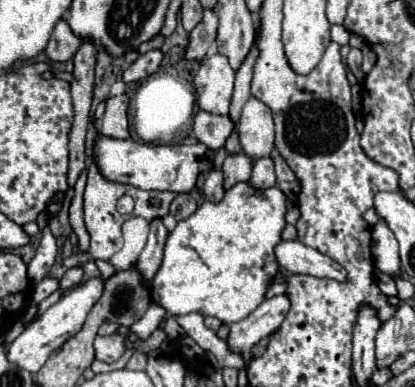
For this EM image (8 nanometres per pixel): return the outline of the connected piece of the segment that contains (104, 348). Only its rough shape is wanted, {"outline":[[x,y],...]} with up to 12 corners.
{"outline":[[118,333],[96,337],[98,361],[114,363],[124,353],[124,337]]}

